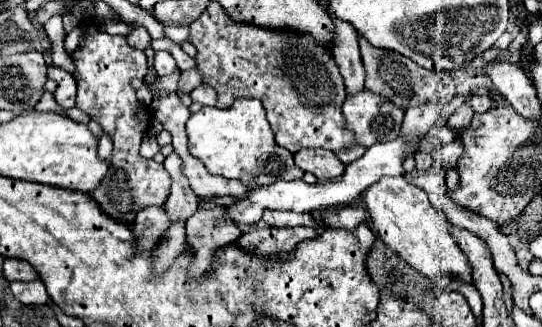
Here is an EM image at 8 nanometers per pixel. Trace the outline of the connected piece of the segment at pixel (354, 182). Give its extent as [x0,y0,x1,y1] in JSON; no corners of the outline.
[226,137,414,223]

